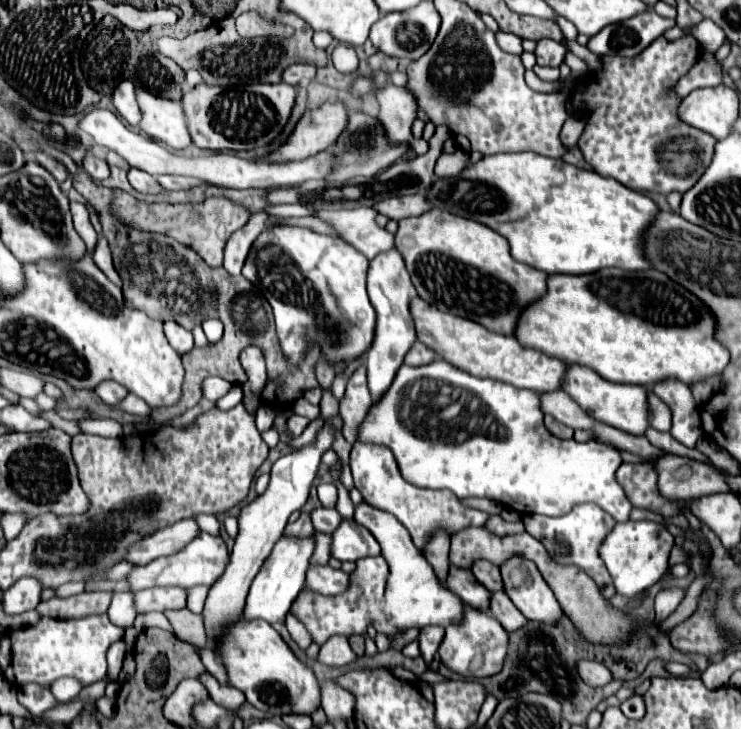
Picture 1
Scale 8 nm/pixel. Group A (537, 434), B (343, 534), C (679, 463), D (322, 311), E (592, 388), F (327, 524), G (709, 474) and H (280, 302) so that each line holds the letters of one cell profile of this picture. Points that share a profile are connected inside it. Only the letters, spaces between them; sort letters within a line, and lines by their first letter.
A
B
C G
D H
E
F

